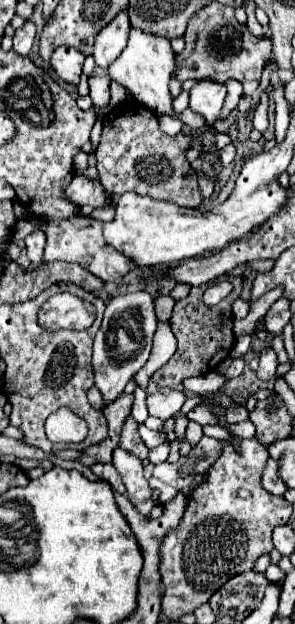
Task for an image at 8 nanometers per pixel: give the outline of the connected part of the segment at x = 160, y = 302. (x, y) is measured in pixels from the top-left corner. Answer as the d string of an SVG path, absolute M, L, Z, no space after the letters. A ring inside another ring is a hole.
M158 295L158 297L154 299L158 321L168 321L168 319L170 319L170 313L172 313L174 303L176 303L176 301L174 301L170 295Z

